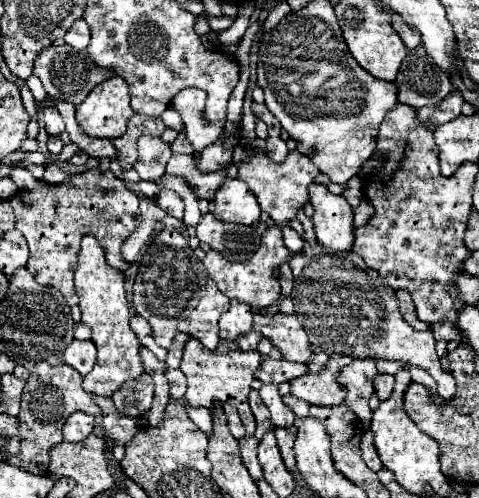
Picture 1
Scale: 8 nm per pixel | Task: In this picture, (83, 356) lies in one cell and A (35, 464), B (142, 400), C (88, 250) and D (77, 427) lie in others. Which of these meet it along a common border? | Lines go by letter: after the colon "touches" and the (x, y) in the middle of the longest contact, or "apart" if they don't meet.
A: touches (71, 366)
B: apart
C: touches (95, 358)
D: apart

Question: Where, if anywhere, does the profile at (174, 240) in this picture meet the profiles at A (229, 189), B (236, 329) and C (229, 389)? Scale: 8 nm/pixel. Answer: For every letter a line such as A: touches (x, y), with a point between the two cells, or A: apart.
A: apart
B: touches (220, 317)
C: touches (205, 346)

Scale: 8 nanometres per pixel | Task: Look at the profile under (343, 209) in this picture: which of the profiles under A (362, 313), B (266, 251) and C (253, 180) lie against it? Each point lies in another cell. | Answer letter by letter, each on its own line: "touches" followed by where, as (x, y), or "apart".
A: touches (332, 249)
B: apart
C: touches (308, 190)

